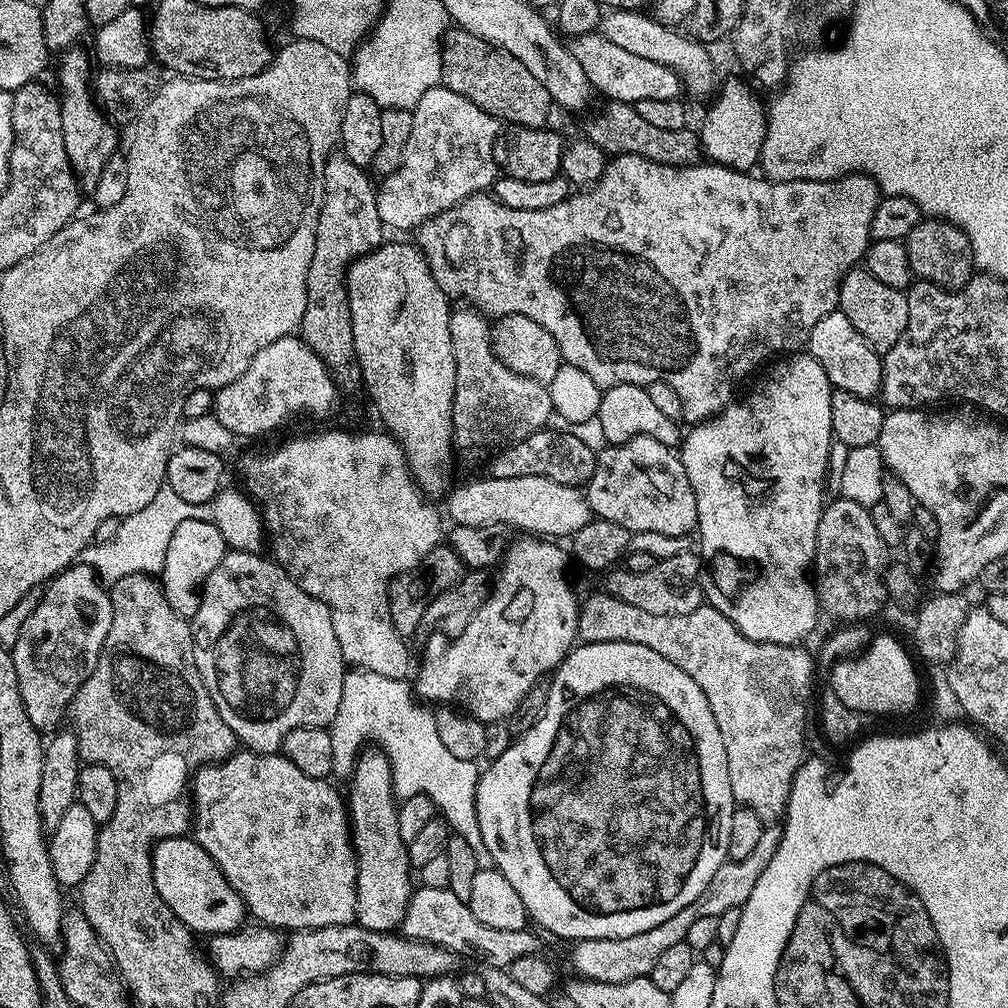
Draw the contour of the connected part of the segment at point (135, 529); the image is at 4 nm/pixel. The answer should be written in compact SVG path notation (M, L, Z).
M163 487L154 494L154 499L142 506L134 514L123 517L110 542L91 543L82 553L83 563L96 571L101 581L111 582L118 578L126 578L126 574L146 574L156 576L166 562L166 546L170 546L170 537L174 529L187 520L211 520L211 504L191 504L178 498L174 490Z

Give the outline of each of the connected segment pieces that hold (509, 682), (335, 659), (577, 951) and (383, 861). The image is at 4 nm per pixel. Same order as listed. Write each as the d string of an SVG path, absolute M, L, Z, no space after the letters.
M524 534L520 538L513 539L505 550L503 560L495 569L486 602L482 602L478 614L470 618L470 626L454 637L449 643L452 645L441 656L426 661L414 679L414 691L421 701L433 700L436 706L455 706L485 726L507 721L534 685L555 673L578 640L580 604L568 581L569 553L565 549L564 553L556 545L559 543L548 538L533 534Z
M225 551L222 562L214 566L214 574L206 578L198 614L190 623L196 665L218 714L222 714L222 722L234 730L247 751L276 754L283 749L290 730L331 725L334 714L338 714L338 702L342 702L346 665L328 607L306 594L275 559L265 556L260 552Z
M776 822L769 823L762 830L762 838L758 838L758 846L749 857L742 860L725 860L722 866L710 878L710 886L690 902L690 906L682 906L678 914L666 918L654 930L642 930L642 934L630 934L630 938L602 938L601 940L577 940L571 945L572 968L576 971L577 977L586 980L597 980L598 982L630 982L634 978L643 976L651 977L654 970L654 962L658 962L666 949L670 946L678 946L684 943L686 930L698 918L710 918L726 914L726 910L743 908L754 890L754 882L762 878L762 870L770 866L770 858L774 858L774 850L780 845L781 825Z
M368 746L361 751L356 758L356 766L352 770L350 777L348 792L346 788L346 807L348 809L348 818L352 830L352 848L356 852L356 919L355 923L361 924L366 930L374 930L375 932L390 932L399 929L404 922L404 911L408 908L408 903L414 891L414 869L408 861L408 845L402 838L402 834L398 834L398 797L394 786L392 785L392 767L386 759L379 747Z

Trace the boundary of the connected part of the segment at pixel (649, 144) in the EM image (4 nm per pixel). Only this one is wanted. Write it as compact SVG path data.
M608 100L601 112L596 112L584 124L583 135L603 148L609 157L622 154L638 154L642 158L650 158L650 162L658 162L662 166L674 166L675 168L688 168L691 164L701 163L702 149L700 147L700 134L695 127L689 126L682 130L662 130L650 122L642 119L642 114L636 112L631 104L624 104L621 100Z

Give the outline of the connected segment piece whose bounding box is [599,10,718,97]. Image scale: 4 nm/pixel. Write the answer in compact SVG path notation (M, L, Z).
M612 10L603 17L599 31L604 33L610 42L622 46L622 50L630 54L638 54L638 58L646 58L649 62L658 62L672 68L680 75L680 83L692 96L711 97L717 91L716 68L712 65L712 56L707 47L691 35L677 30L667 24L659 24L651 15L640 10Z

